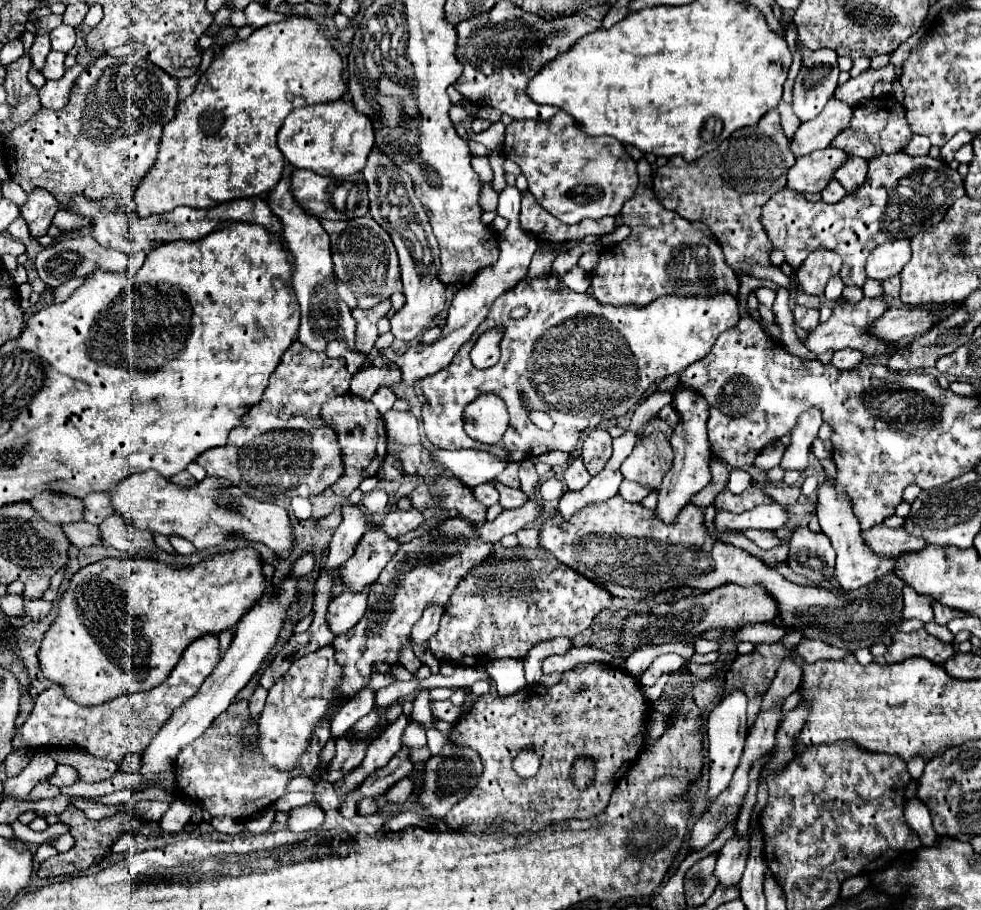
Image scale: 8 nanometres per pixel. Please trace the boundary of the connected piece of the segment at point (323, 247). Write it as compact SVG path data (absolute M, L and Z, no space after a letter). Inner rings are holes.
M281 179L279 185L269 195L271 211L283 223L283 243L285 249L293 255L293 279L291 285L299 297L301 305L301 327L297 333L297 341L303 343L311 351L325 351L333 339L343 337L345 341L355 339L355 319L347 303L335 293L335 273L329 249L329 235L321 227L321 223L301 211L291 197L289 179Z

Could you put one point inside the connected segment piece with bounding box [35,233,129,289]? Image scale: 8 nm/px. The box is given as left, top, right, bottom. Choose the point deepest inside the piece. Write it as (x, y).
(76, 256)

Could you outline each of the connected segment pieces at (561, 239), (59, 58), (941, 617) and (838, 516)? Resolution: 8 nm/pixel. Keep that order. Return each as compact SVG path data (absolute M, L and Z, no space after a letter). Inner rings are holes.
M527 191L521 193L521 213L519 213L519 225L523 231L531 233L535 239L545 243L571 243L579 241L587 235L601 235L611 233L615 229L615 217L603 217L603 219L583 219L575 225L565 225L559 219L555 219L549 211L543 211L539 203L535 203L535 197Z
M51 51L47 55L47 61L45 61L45 67L43 67L43 77L45 79L61 79L61 75L65 73L65 65L63 65L63 59L65 55L59 53L59 51Z
M933 601L933 613L935 613L935 621L939 625L947 625L951 619L963 615L963 611L955 611L951 607L943 607L941 603L935 603L935 601Z
M825 481L819 487L819 499L817 499L817 519L821 523L821 531L831 539L835 551L837 551L837 563L835 563L835 581L841 591L855 591L863 585L869 585L871 581L879 579L881 575L887 575L895 569L895 561L891 559L879 559L871 553L871 549L861 539L861 529L852 511L851 501L845 493L835 491L833 481Z

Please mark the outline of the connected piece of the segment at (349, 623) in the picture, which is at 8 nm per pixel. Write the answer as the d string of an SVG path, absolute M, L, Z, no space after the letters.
M343 591L327 607L327 623L333 635L349 631L367 609L367 593Z

